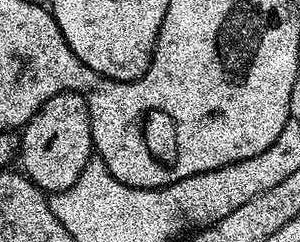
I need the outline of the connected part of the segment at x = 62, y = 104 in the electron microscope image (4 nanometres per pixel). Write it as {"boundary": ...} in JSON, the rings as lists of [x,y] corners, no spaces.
{"boundary":[[[80,92],[55,94],[41,105],[41,109],[24,125],[21,134],[19,158],[21,154],[21,160],[25,163],[24,175],[49,194],[64,192],[70,188],[85,171],[94,151],[91,118],[85,105],[85,97]]]}

